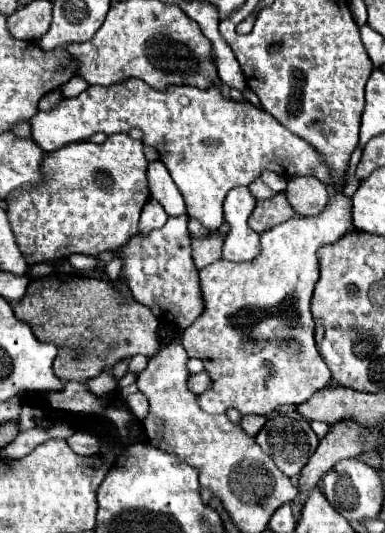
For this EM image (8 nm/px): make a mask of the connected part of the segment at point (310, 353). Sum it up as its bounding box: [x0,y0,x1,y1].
[182,189,354,415]

